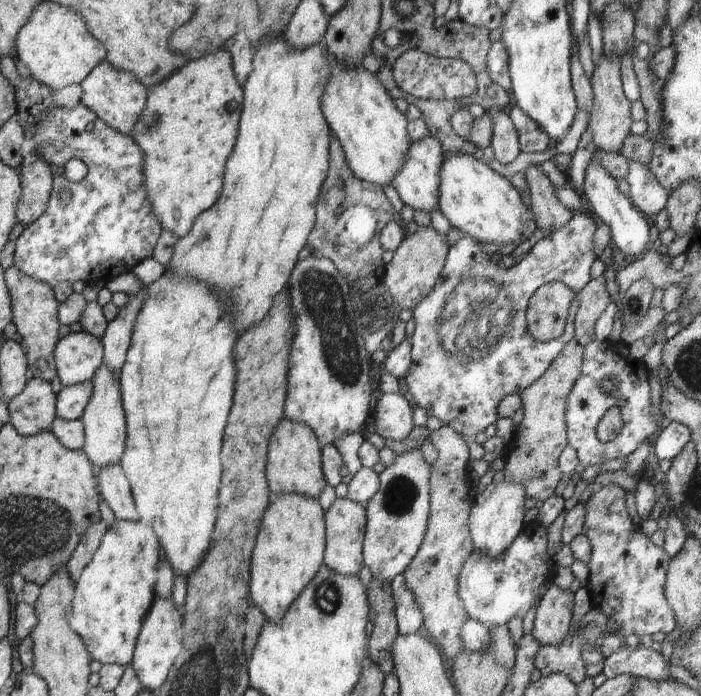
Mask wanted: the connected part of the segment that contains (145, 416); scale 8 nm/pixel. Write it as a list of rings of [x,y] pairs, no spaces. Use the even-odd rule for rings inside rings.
[[[167,272],[155,283],[147,288],[146,302],[141,306],[141,311],[137,316],[131,345],[128,349],[124,366],[120,369],[119,383],[122,395],[122,402],[125,412],[127,433],[125,447],[122,456],[119,458],[119,465],[122,467],[133,496],[135,509],[138,511],[140,520],[148,523],[154,534],[158,537],[160,546],[164,548],[166,560],[170,563],[175,573],[187,576],[200,564],[205,550],[212,540],[215,527],[218,506],[218,490],[220,490],[220,476],[222,476],[222,464],[220,464],[220,450],[222,450],[222,438],[224,438],[224,426],[226,418],[232,406],[232,390],[234,390],[234,374],[236,367],[233,361],[232,351],[234,343],[237,341],[235,330],[233,329],[233,317],[219,305],[218,296],[215,295],[209,286],[198,282],[196,279],[176,279]]]

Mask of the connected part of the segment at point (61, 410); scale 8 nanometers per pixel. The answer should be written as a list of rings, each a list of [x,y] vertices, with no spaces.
[[[92,381],[63,387],[57,393],[56,414],[65,421],[81,418],[93,391]]]

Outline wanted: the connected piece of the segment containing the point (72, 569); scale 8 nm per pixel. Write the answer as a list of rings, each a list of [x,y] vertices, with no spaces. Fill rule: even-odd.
[[[100,519],[88,526],[80,537],[72,556],[65,566],[73,582],[76,582],[80,578],[84,567],[91,561],[92,555],[100,546],[102,535],[106,531],[107,527],[104,521]]]

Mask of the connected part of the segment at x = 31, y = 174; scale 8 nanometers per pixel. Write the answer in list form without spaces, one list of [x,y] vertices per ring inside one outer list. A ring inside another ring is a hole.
[[[34,151],[27,154],[21,162],[19,175],[22,190],[16,207],[17,223],[32,224],[44,214],[53,187],[56,169]]]

